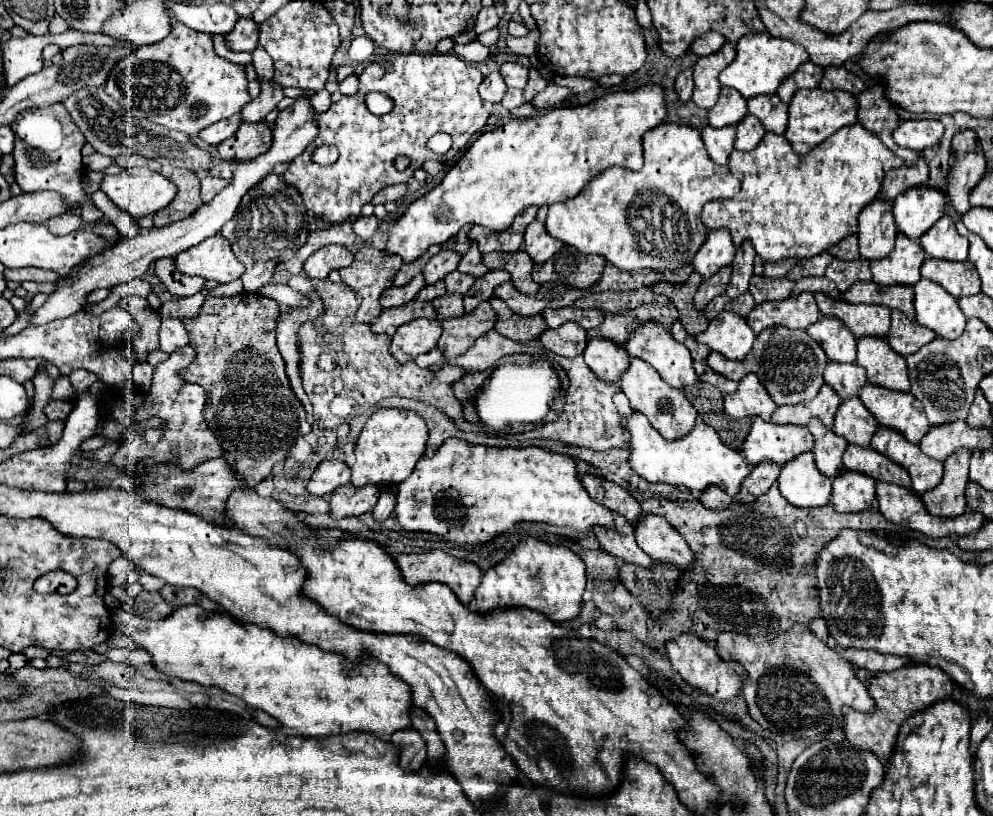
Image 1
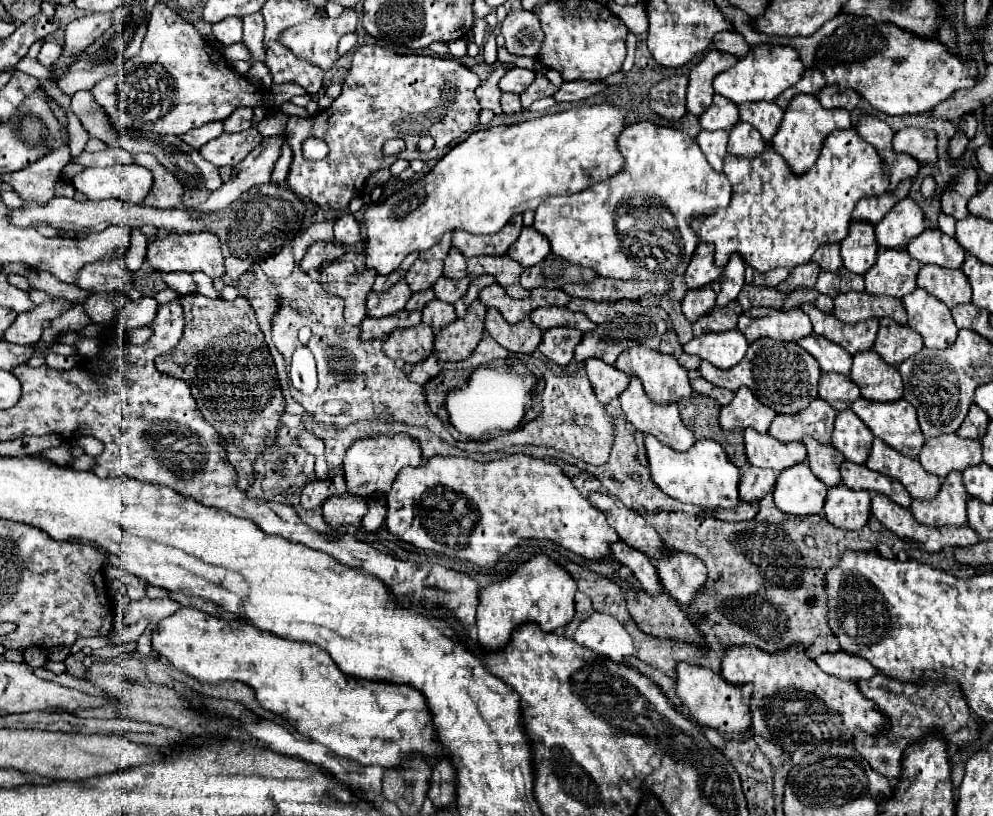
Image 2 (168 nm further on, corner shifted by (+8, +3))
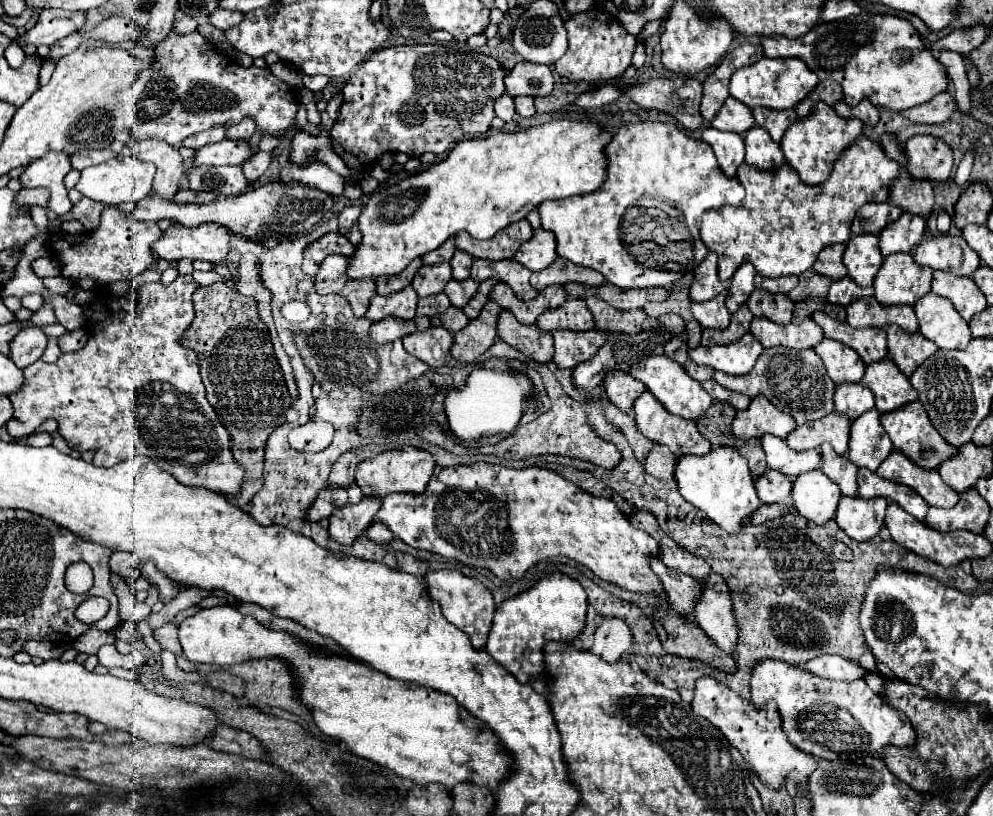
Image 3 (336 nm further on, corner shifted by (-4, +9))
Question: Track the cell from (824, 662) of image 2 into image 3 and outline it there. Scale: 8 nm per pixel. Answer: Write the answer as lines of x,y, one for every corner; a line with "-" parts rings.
818,655
816,659
808,661
804,665
806,671
824,677
824,679
834,679
834,681
854,681
864,677
868,671
858,667
852,661
846,661
838,655

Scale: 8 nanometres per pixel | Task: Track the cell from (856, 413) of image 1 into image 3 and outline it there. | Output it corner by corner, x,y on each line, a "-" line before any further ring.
870,409
862,413
852,423
850,449
848,449
850,461
858,467
876,471
890,453
892,453
892,443
880,425
878,411

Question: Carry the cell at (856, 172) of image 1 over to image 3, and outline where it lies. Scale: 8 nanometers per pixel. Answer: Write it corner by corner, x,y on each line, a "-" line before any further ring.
864,135
858,137
858,141
838,157
830,179
816,187
802,183
798,179
798,173
790,169
786,163
774,171
758,171
742,163
736,177
738,181
742,181
742,187
746,189
744,201
738,207
720,207
706,211
702,215
700,237
708,247
708,251
714,251
718,255
718,277
722,281
730,279
742,263
752,263
756,267
756,273
762,277
802,275
814,265
818,253
824,247
834,243
846,243
850,239
850,225
858,209
870,201
884,203
888,199
892,181
898,175
900,175
900,165
884,153
880,143
870,141

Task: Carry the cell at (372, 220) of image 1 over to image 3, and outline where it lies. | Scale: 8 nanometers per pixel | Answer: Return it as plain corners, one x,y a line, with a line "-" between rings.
352,205
352,207
344,207
342,213
338,215
338,227
340,227
340,233
354,245
360,243
362,235
358,231
358,215
360,215
360,207

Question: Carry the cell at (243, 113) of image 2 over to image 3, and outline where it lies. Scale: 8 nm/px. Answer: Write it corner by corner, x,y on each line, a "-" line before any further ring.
244,119
242,123
238,125
232,125
226,129
226,139
232,139
232,141
248,141
252,135
254,135
254,121
252,119

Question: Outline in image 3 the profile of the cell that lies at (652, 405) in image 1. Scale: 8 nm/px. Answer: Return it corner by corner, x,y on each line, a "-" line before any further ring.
648,391
636,399
634,403
634,415
636,415
636,427
638,431
650,439
652,443
660,443
666,445
676,459
680,459
682,455
706,455
710,453
710,443
698,433
696,423
690,419
682,419
676,415
670,415
668,411
664,411
662,403
658,403
658,399
654,399
654,395
650,395

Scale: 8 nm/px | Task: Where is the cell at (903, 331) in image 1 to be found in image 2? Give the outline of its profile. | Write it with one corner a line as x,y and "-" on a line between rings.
880,319
880,331
876,335
874,351
890,365
902,363
906,357
912,357
922,349
922,337
914,333
908,325
898,325
890,319

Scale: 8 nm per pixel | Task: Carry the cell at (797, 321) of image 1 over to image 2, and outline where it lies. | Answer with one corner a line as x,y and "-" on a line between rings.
748,309
740,315
738,329
748,343
764,335
778,341
798,341
812,333
810,317
802,309

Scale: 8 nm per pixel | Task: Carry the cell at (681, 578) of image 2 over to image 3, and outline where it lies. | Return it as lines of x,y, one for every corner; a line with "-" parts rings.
712,573
706,585
702,585
702,593
696,603
694,615
702,631
722,651
726,651
726,655
736,653
738,623
732,611
732,595
722,575

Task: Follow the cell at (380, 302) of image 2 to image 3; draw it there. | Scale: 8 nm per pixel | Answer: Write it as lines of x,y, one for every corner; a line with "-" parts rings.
406,287
400,293
382,297
382,295
374,295
370,299
370,307
366,311
366,319
370,319
372,323
384,319
384,317
398,317
398,319
414,319
416,315
416,303
418,303
418,295
412,287

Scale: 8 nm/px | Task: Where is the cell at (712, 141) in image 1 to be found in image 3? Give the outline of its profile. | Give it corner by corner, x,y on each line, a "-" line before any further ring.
714,127
702,131
702,139
714,149
720,169
726,177
736,177
736,169
744,163
744,143
740,135
724,133

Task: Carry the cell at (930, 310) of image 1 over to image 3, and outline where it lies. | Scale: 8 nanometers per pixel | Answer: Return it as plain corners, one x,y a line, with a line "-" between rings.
934,293
924,295
914,305
920,333
940,349
966,349
972,341
968,323
954,311
948,299

